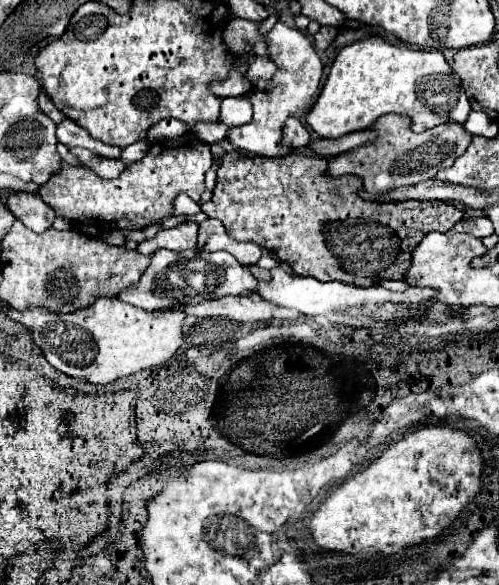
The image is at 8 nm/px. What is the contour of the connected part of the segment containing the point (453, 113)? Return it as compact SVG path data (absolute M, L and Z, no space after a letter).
M368 37L346 45L334 59L332 71L306 115L308 127L326 139L336 139L352 131L362 131L386 113L412 117L412 131L422 133L446 121L466 123L470 103L460 89L460 77L452 73L444 55L436 49L420 51L386 43L380 37Z

